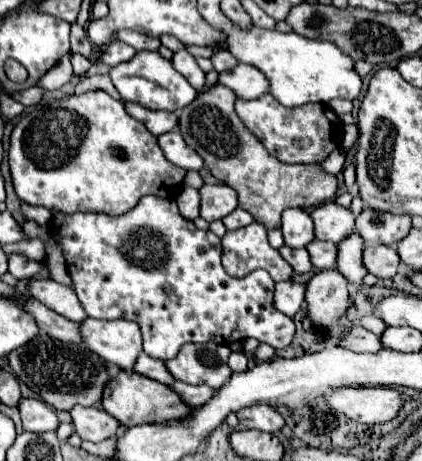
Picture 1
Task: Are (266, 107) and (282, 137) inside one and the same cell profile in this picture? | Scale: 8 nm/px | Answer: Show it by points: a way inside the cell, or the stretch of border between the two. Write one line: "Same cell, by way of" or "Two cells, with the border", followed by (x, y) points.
Same cell, by way of (276, 122)

